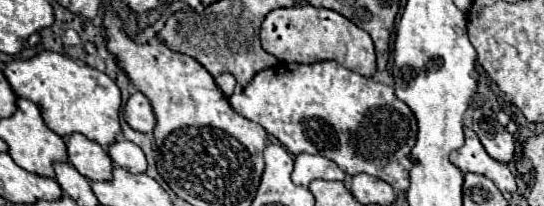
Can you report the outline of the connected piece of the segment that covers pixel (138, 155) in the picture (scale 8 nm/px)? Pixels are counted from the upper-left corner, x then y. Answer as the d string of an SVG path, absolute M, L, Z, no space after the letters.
M118 138L110 148L108 148L110 158L114 160L114 164L118 164L120 168L132 172L132 174L142 174L146 172L146 156L144 152L130 140Z

